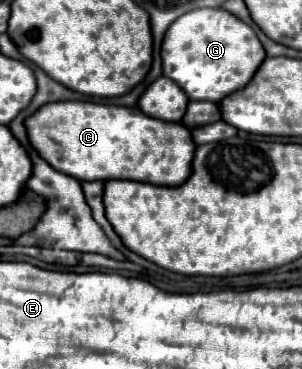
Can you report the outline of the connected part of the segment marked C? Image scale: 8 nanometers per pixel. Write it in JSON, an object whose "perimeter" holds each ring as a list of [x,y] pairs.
{"perimeter":[[[58,101],[46,103],[24,121],[30,145],[42,155],[56,171],[76,177],[78,181],[108,181],[130,179],[152,185],[174,187],[190,177],[190,157],[194,155],[194,141],[190,141],[190,129],[182,123],[168,123],[144,115],[138,107],[116,107],[90,101]]]}

